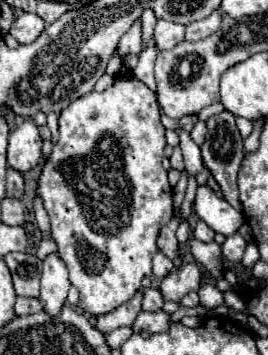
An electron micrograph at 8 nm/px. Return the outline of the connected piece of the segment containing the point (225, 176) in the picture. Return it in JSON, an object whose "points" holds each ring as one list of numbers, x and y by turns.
{"points":[[219,112,207,120,207,136,205,136,205,142,201,146,201,156,203,156,203,164,209,168,209,172,217,180,217,184,223,192,223,198,235,210,241,210,239,190,237,190,237,172,239,172,241,162,243,162,243,140,239,136,239,128,237,128,235,116,231,112]]}

